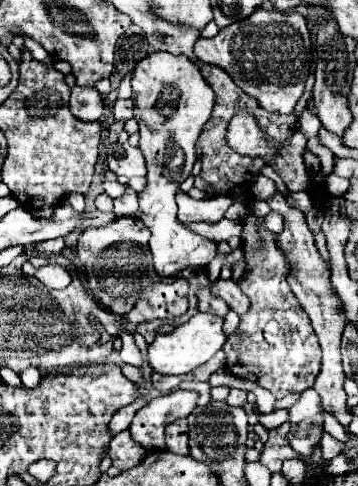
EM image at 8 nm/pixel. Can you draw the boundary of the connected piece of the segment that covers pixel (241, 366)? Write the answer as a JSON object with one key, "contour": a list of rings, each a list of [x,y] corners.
{"contour":[[[256,216],[244,220],[244,260],[246,276],[240,284],[242,292],[250,298],[250,308],[240,316],[238,328],[228,336],[226,346],[226,368],[244,380],[256,382],[270,390],[276,400],[286,394],[302,394],[314,386],[320,372],[320,344],[310,326],[310,318],[302,310],[288,286],[288,264],[282,250],[276,246],[272,232],[264,228],[264,222]]]}

